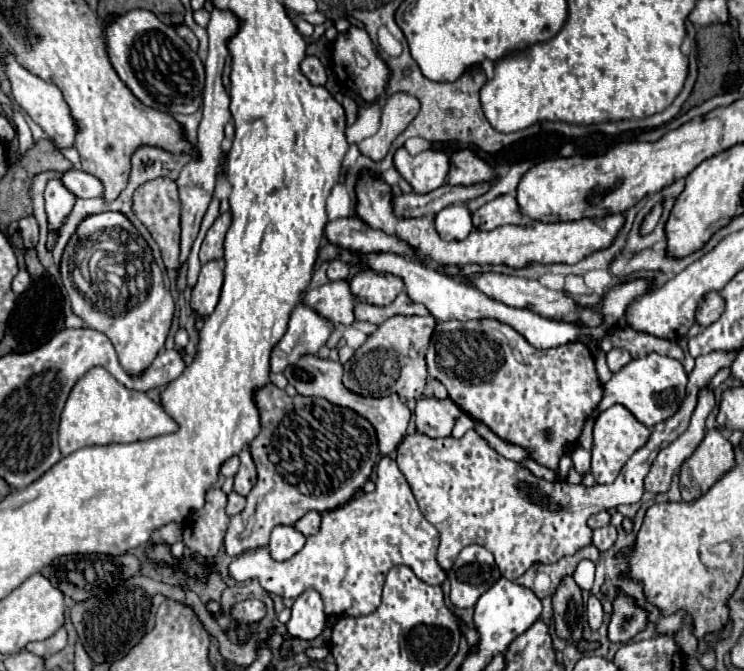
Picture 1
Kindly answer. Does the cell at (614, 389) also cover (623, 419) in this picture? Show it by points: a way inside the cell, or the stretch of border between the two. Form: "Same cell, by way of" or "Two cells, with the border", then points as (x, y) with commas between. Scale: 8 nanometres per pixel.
Two cells, with the border (593, 445), (593, 428), (598, 415), (615, 404), (626, 407), (640, 423), (652, 429)

